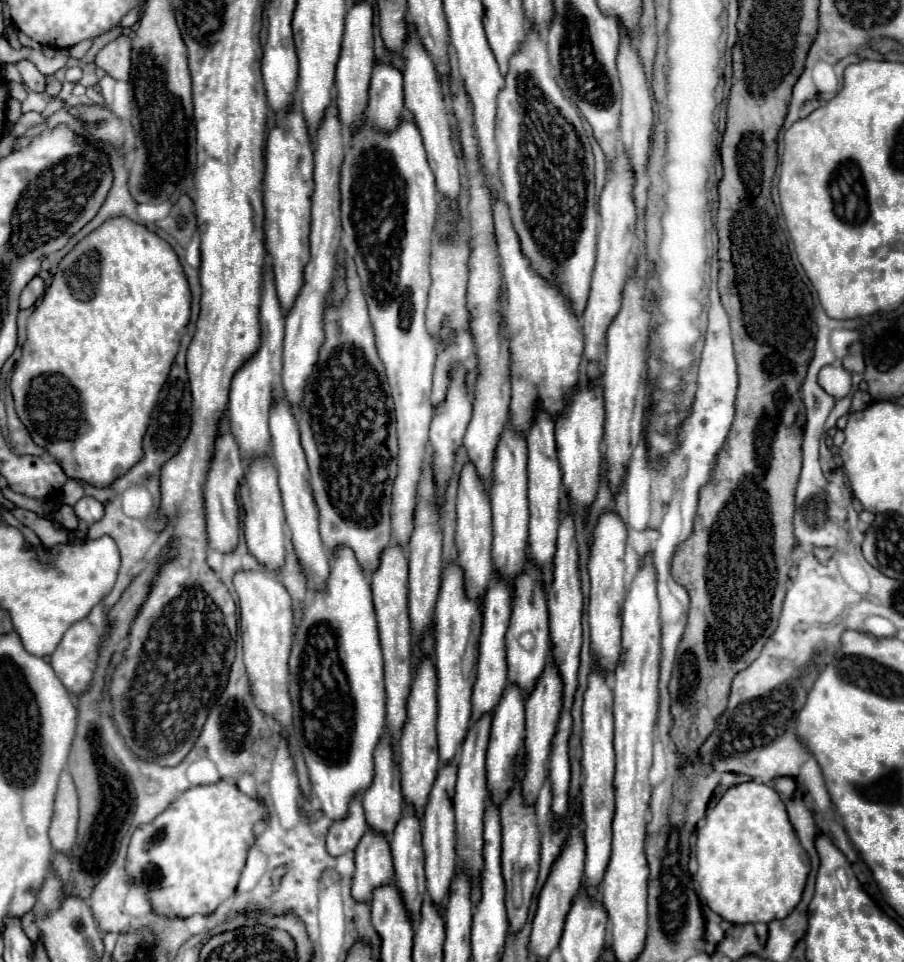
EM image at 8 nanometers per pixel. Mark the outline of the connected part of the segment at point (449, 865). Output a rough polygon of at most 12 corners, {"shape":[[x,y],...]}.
{"shape":[[456,766],[438,772],[422,820],[426,884],[438,910],[456,874]]}

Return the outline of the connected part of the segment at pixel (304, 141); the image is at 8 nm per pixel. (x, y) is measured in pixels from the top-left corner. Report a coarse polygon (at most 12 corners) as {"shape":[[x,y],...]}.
{"shape":[[300,106],[268,134],[264,246],[288,312],[310,258],[312,136]]}

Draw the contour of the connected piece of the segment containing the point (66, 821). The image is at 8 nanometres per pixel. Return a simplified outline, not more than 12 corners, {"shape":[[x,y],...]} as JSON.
{"shape":[[60,774],[50,842],[68,854],[76,842],[76,788]]}

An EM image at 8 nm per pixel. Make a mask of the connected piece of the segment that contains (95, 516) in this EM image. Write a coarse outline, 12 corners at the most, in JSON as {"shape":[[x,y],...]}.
{"shape":[[82,496],[74,512],[86,524],[104,516],[104,506],[92,496]]}

